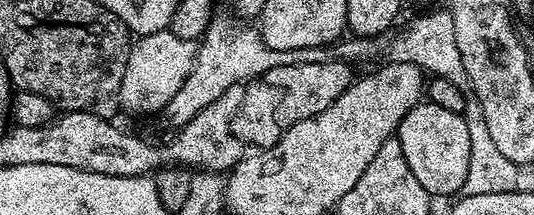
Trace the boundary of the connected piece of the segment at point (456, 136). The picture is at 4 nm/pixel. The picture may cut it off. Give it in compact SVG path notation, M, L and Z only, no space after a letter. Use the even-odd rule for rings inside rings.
M427 101L417 103L416 110L400 123L395 139L402 145L410 173L422 184L422 189L433 197L456 195L466 181L470 169L470 129L466 129L463 115L455 115L439 105Z

